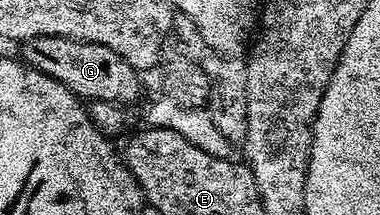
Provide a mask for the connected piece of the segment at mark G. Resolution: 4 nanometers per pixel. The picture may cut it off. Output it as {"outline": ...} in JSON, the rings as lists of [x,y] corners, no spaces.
{"outline":[[[38,36],[22,41],[21,59],[30,68],[61,82],[72,98],[84,96],[110,97],[119,94],[127,84],[128,65],[121,63],[117,54],[97,42],[76,36]]]}

